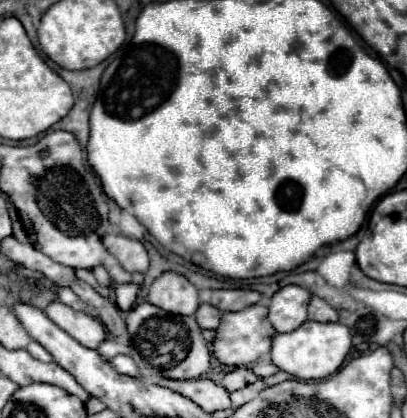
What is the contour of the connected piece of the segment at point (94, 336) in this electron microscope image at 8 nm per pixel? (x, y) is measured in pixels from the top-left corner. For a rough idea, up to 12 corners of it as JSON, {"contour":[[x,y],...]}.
{"contour":[[51,301],[45,313],[89,349],[105,339],[99,319]]}

